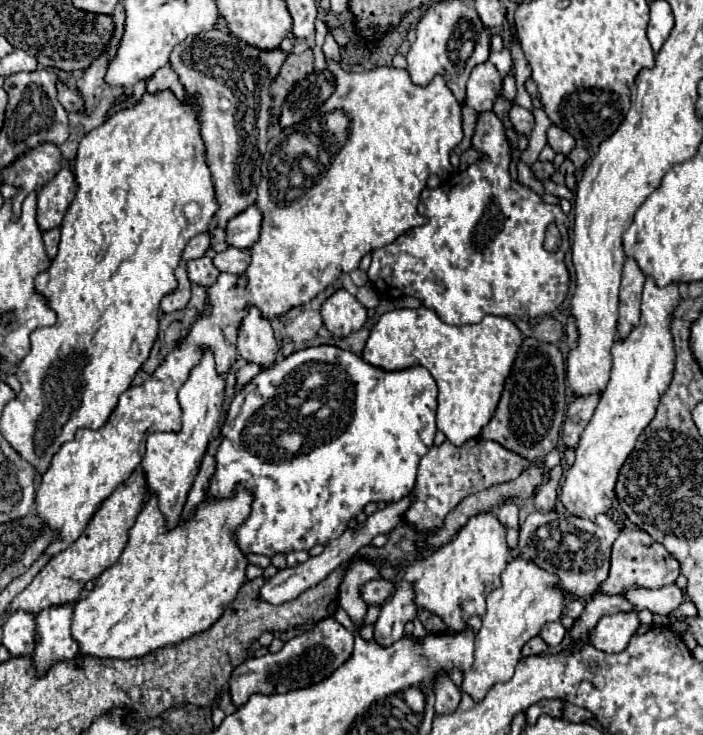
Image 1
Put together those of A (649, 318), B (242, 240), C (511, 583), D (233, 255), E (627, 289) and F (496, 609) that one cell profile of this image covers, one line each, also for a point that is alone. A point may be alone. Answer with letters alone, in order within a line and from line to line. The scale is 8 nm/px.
A
B
C F
D
E

